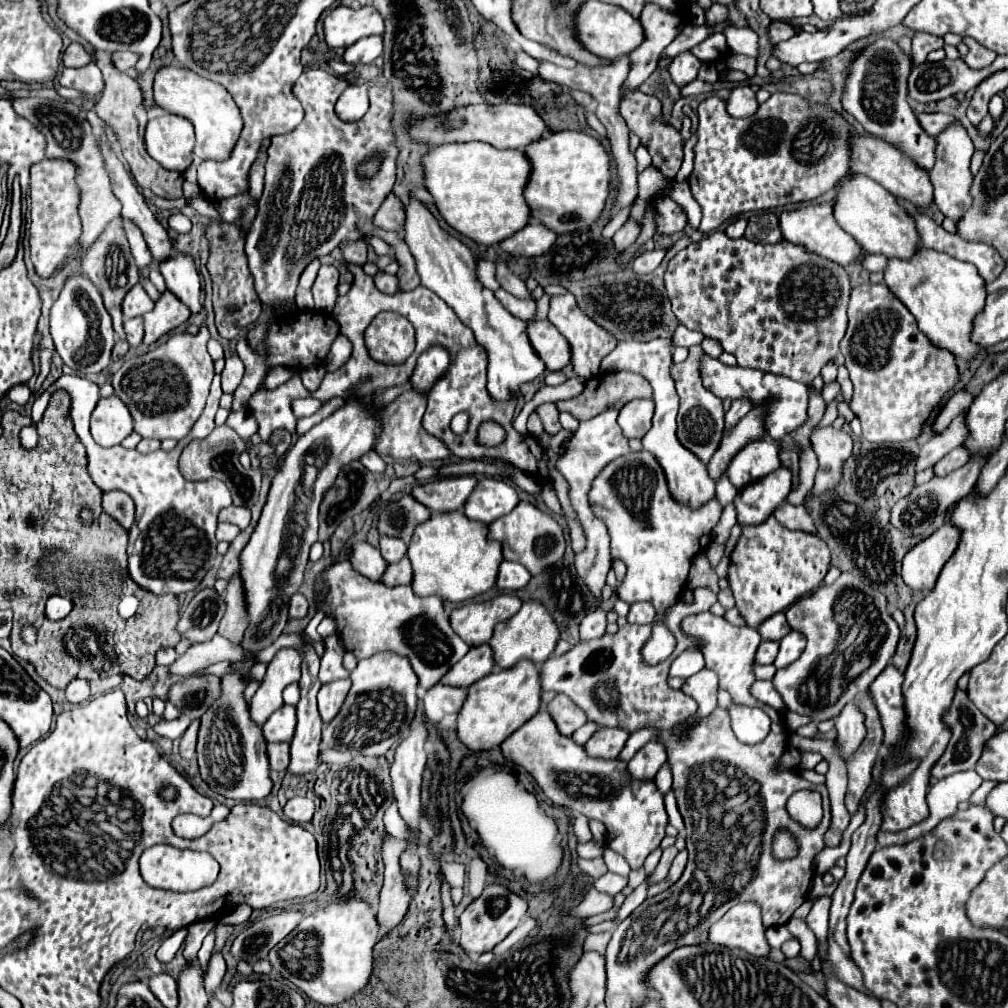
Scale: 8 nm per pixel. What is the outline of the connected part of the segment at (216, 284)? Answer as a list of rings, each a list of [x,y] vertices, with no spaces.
[[[211,224],[207,230],[207,240],[211,242],[211,256],[207,270],[213,280],[213,308],[215,308],[215,326],[219,336],[239,336],[249,324],[255,324],[261,314],[261,302],[253,288],[253,276],[247,268],[245,256],[245,238],[235,224]]]

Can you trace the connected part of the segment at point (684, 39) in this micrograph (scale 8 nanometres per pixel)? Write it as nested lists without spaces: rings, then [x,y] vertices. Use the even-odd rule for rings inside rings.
[[[727,22],[718,24],[713,28],[709,27],[707,24],[700,27],[694,26],[692,24],[687,24],[681,30],[675,40],[673,40],[673,42],[667,46],[659,58],[665,58],[665,56],[673,58],[681,52],[691,50],[694,46],[701,43],[710,35],[719,32],[722,33],[725,26],[727,26]]]

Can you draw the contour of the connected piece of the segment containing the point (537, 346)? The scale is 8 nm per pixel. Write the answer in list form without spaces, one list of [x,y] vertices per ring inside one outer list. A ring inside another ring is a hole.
[[[549,320],[529,322],[527,336],[533,350],[543,358],[547,370],[561,370],[571,364],[571,348]]]

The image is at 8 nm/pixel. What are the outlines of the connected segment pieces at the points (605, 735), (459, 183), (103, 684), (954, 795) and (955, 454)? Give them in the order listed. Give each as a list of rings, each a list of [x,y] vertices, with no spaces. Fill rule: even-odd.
[[[601,728],[585,744],[591,758],[617,758],[629,738],[627,730],[621,728]]]
[[[487,142],[443,144],[433,148],[423,160],[427,190],[441,216],[451,228],[479,244],[499,244],[519,232],[531,218],[523,196],[531,174],[531,162],[523,150],[499,150]]]
[[[116,674],[110,677],[101,677],[97,680],[90,680],[91,695],[102,694],[116,688],[123,679],[123,674]]]
[[[965,770],[965,772],[951,774],[943,780],[939,780],[927,792],[927,806],[929,806],[927,820],[923,820],[907,830],[895,832],[895,834],[879,832],[877,834],[879,846],[911,842],[923,834],[929,834],[929,830],[933,830],[943,818],[949,818],[951,814],[955,814],[959,804],[967,802],[969,796],[981,786],[981,782],[983,782],[983,778],[979,778],[979,774],[975,774],[975,770]]]
[[[955,448],[955,450],[951,450],[951,454],[943,456],[943,458],[933,466],[933,472],[935,472],[935,476],[947,476],[949,472],[961,468],[967,460],[969,460],[967,450],[963,450],[963,448]]]

